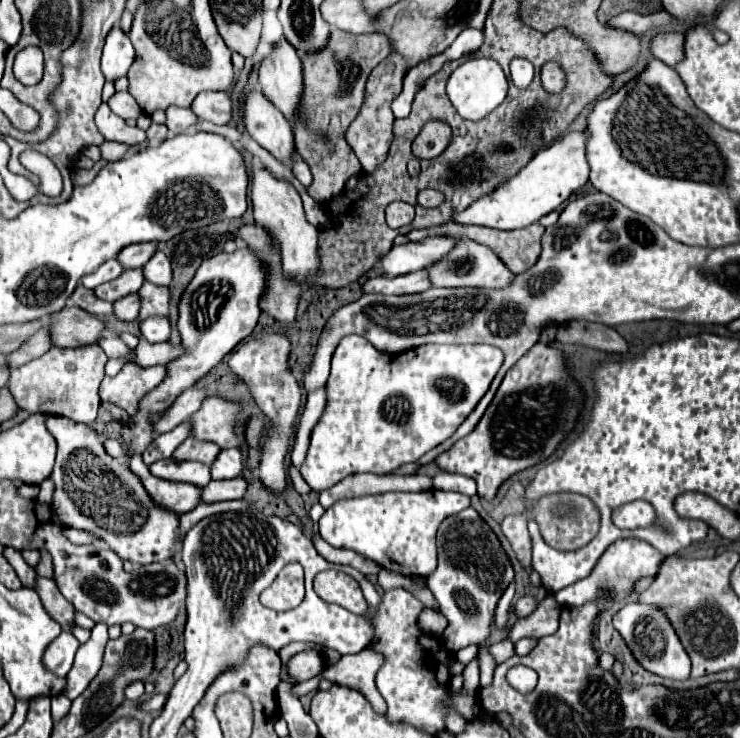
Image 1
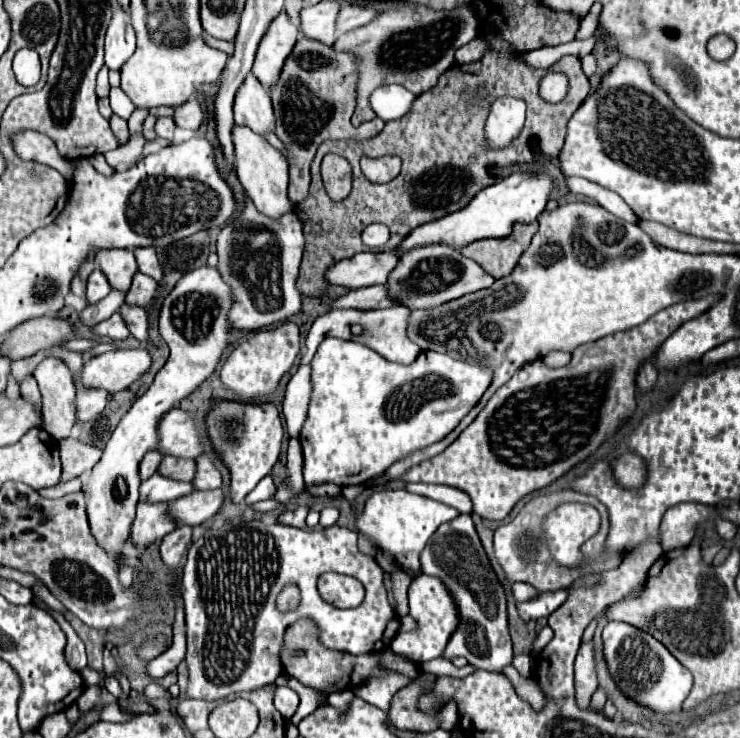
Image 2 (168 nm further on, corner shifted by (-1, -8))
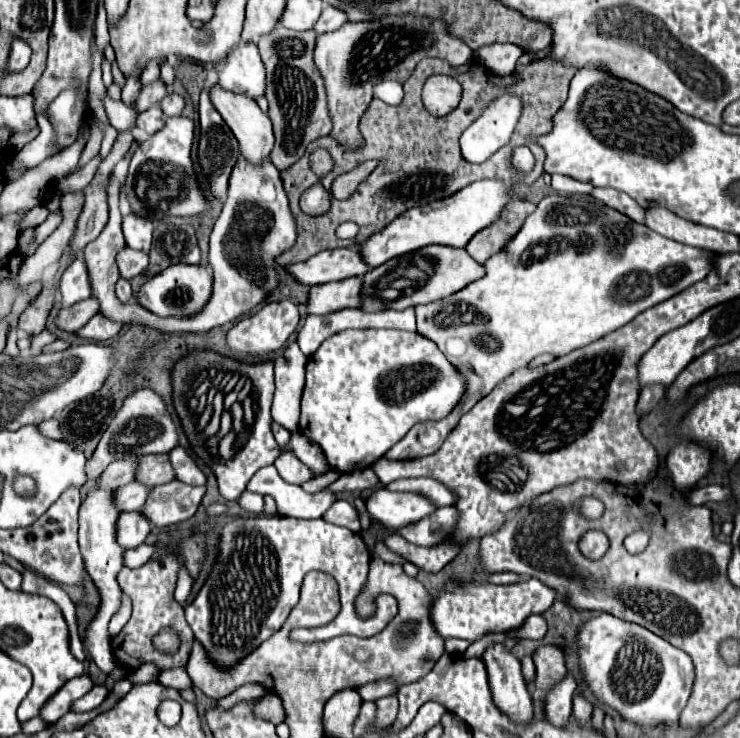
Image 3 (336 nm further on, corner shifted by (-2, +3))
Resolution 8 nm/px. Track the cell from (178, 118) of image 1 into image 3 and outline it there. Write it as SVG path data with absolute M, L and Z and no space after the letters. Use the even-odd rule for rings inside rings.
M157 106L141 112L141 114L137 116L137 126L139 126L141 130L145 130L147 134L155 134L155 132L163 126L163 112L159 112Z

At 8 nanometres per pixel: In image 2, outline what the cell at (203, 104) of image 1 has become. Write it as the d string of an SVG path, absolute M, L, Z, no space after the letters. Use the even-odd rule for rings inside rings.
M192 99L190 103L184 103L182 107L176 107L174 121L182 129L198 129L204 123L204 105L200 101Z

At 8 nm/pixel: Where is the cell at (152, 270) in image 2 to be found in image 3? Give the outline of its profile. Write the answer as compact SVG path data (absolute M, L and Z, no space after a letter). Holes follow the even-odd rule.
M133 212L123 218L123 236L131 248L141 250L141 252L149 252L151 232L153 232L151 220L145 220L143 216L133 214Z

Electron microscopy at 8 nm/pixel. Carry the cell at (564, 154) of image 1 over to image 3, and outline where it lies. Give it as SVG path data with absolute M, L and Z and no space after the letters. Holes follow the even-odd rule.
M499 180L473 182L449 198L441 198L427 206L419 206L419 208L411 208L411 210L403 212L397 220L387 224L381 232L371 234L359 246L361 258L367 262L369 268L377 268L391 258L415 252L415 250L419 250L423 246L431 246L431 244L463 248L471 240L471 236L475 236L475 232L483 230L487 224L497 220L497 216L505 208L507 200L511 200L513 196L515 196L515 192L507 190L507 186L503 186Z

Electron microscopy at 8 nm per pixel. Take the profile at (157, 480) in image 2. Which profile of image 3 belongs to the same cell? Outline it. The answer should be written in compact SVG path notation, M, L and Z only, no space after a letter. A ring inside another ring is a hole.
M129 482L127 486L121 486L115 496L113 502L119 508L119 512L137 512L143 506L143 500L147 498L149 488L139 484L139 482Z

